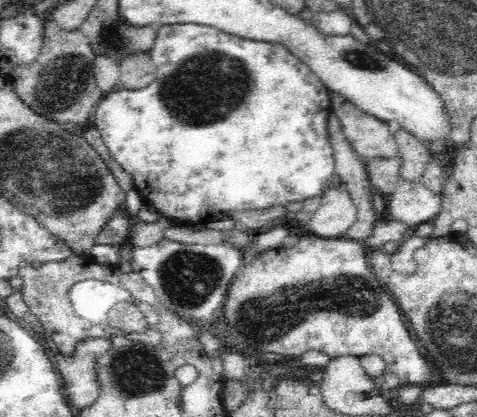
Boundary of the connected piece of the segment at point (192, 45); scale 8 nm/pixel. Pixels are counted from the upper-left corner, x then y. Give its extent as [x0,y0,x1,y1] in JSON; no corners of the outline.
[94,24,336,228]

